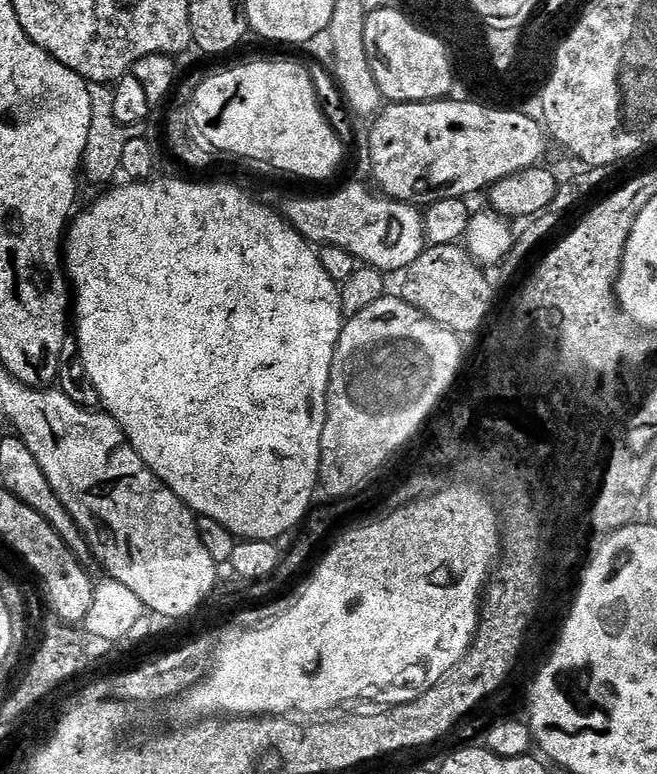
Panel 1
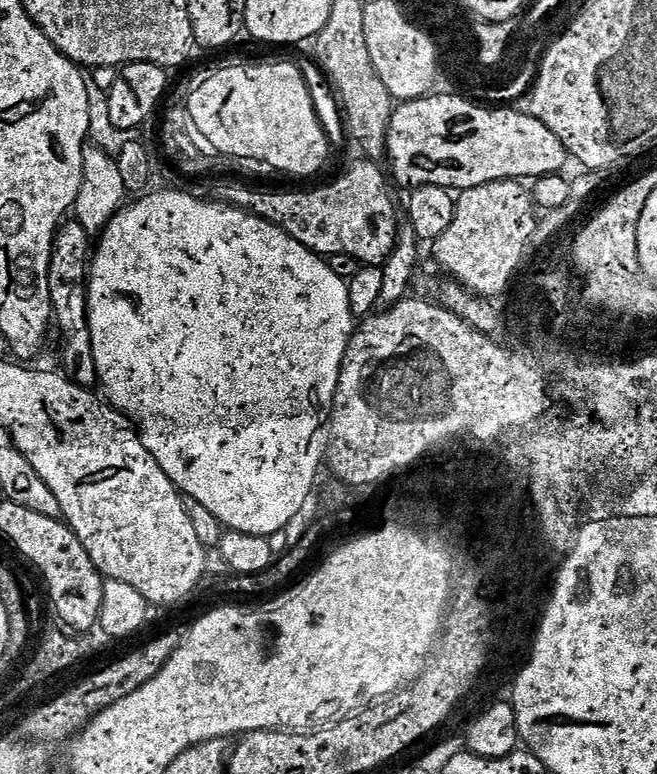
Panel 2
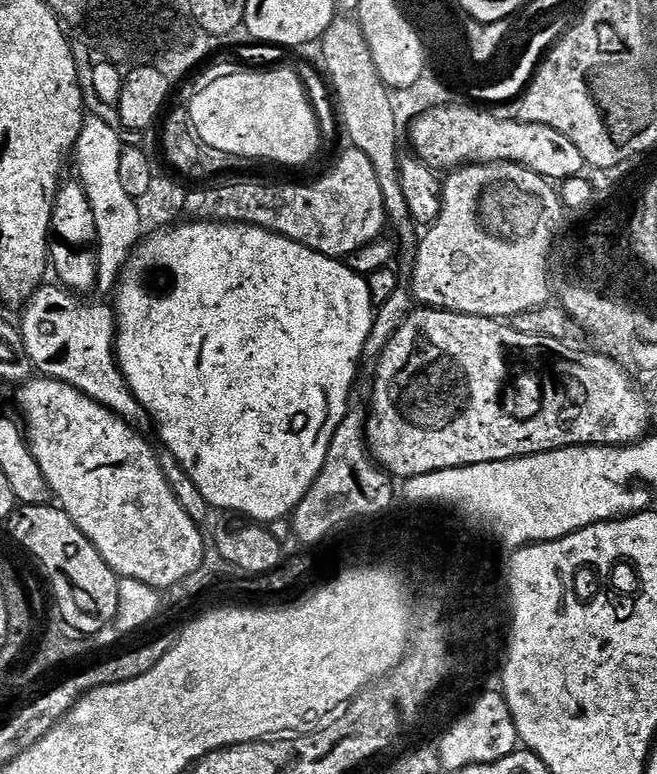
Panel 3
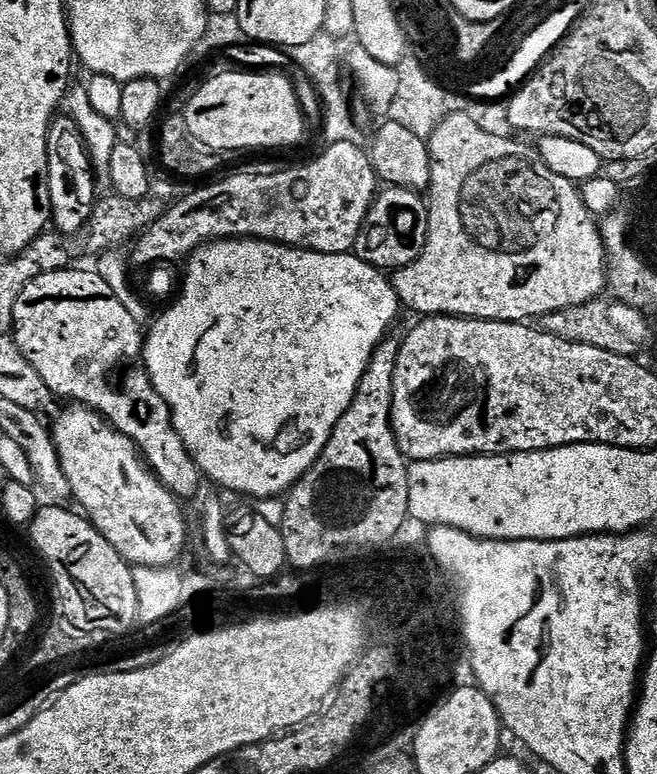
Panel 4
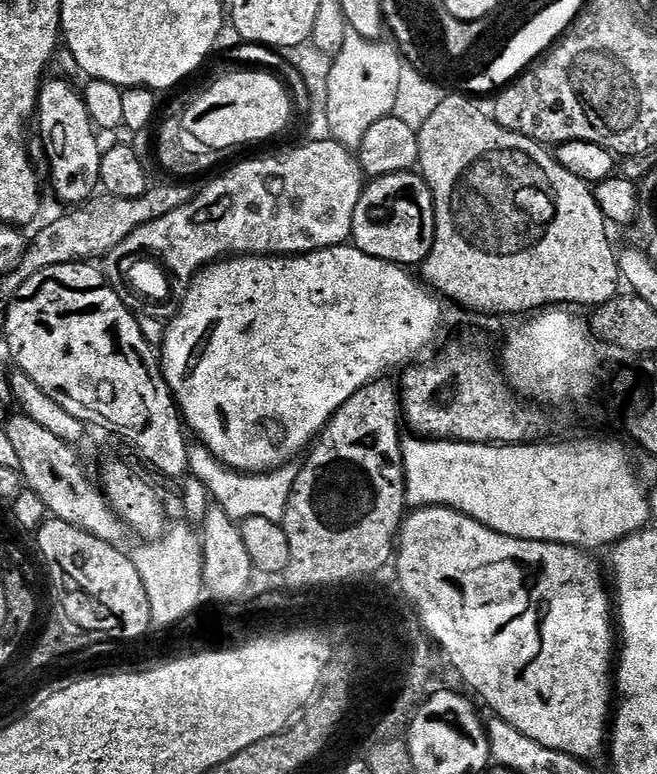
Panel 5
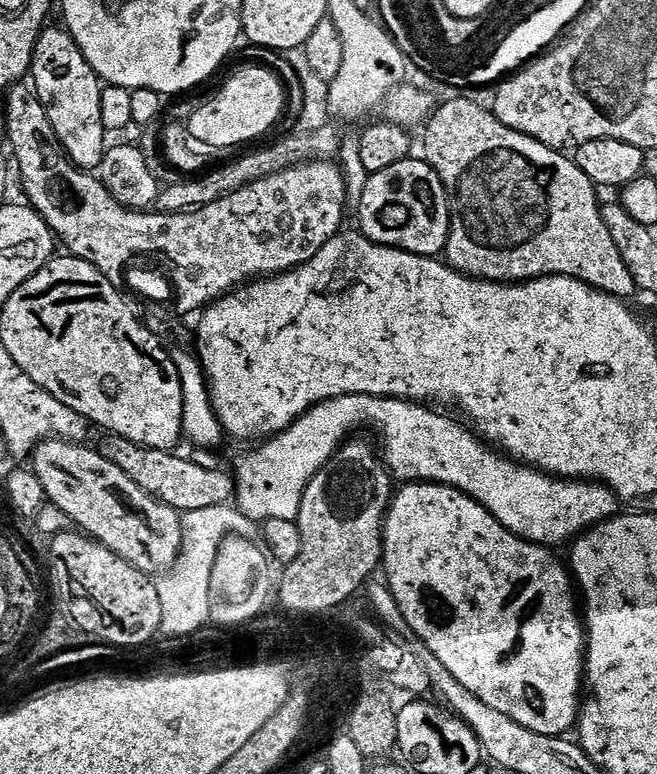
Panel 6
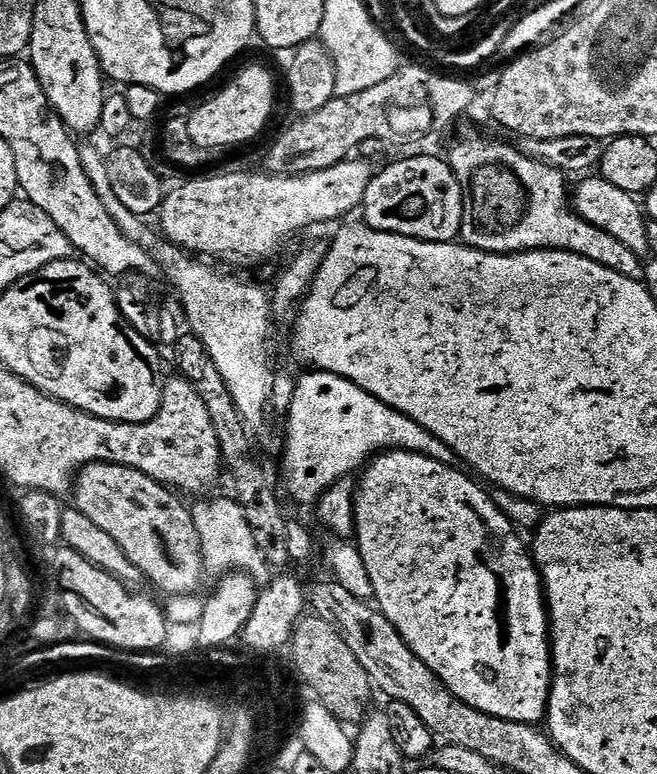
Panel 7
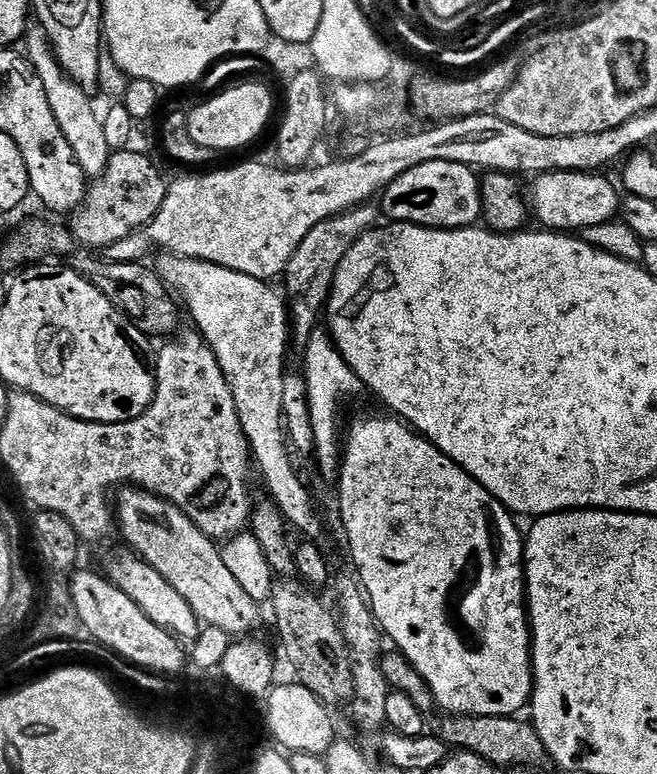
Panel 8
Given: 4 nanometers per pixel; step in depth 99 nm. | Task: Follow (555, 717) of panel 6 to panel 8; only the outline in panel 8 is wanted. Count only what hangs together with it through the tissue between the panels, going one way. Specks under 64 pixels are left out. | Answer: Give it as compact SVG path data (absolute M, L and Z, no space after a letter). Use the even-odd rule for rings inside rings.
M383 414L384 416L364 416L361 420L353 422L349 428L346 428L346 435L342 440L342 455L338 460L338 481L340 480L340 520L344 523L344 536L348 539L348 552L352 555L352 564L356 567L355 575L358 577L359 583L362 585L363 591L366 593L366 599L372 609L372 613L379 624L380 630L385 637L396 643L395 651L400 653L416 668L419 675L428 684L429 690L435 700L435 707L442 710L444 714L453 716L508 716L515 717L520 714L524 708L529 707L532 699L532 629L528 627L528 610L526 607L526 597L524 595L524 541L525 537L522 532L516 529L517 521L514 519L513 513L492 497L477 480L470 478L470 474L466 474L458 467L452 459L446 454L442 454L442 450L438 450L438 446L434 446L426 437L421 436L419 432L413 430L405 421L397 418L392 414Z

